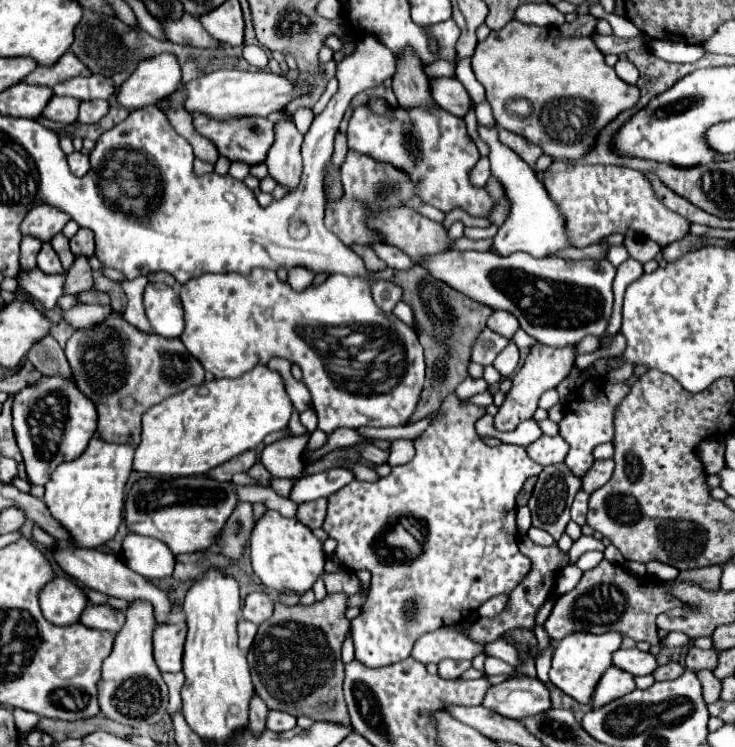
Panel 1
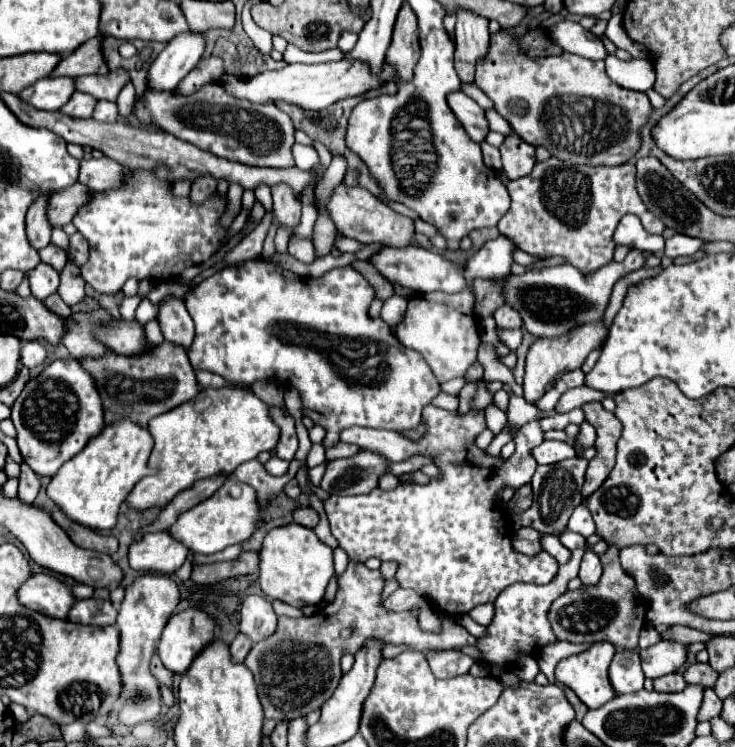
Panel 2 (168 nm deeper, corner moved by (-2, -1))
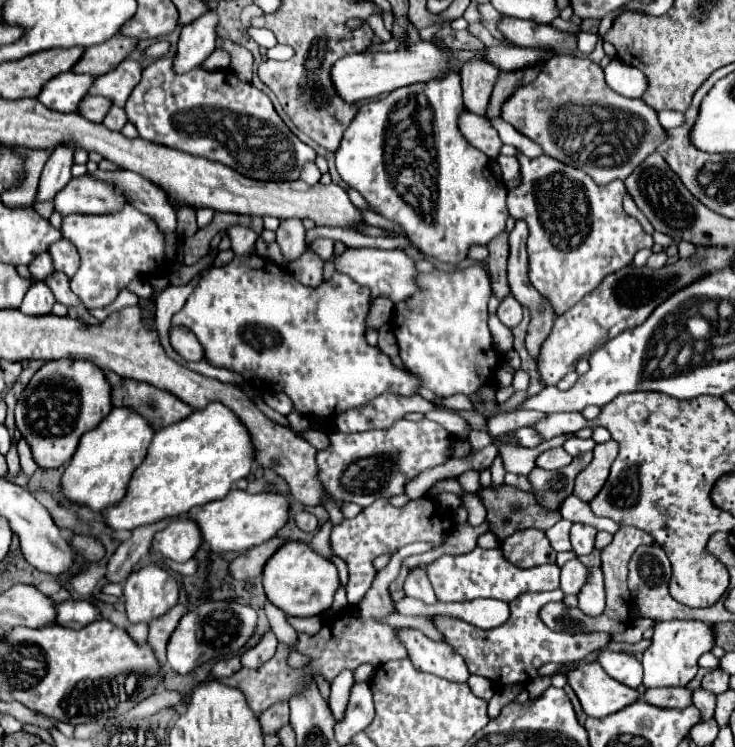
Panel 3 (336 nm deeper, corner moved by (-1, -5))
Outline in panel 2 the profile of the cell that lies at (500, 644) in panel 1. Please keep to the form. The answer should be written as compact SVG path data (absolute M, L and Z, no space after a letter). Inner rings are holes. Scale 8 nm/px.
M349 561L343 575L337 577L337 583L339 591L333 603L325 605L311 617L279 617L277 631L267 637L267 641L259 641L251 647L245 663L255 675L265 719L291 721L295 717L305 717L311 711L321 709L323 701L331 697L343 675L339 659L343 657L343 653L355 653L369 637L383 639L391 645L409 645L411 649L423 653L429 649L451 649L461 645L475 647L477 637L469 635L449 615L439 613L439 619L443 621L443 631L435 635L421 631L417 625L417 617L409 611L385 611L381 607L381 573L369 571L363 563Z

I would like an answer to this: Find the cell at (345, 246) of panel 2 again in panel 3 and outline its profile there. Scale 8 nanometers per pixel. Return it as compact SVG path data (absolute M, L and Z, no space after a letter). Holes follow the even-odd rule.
M314 239L312 243L308 243L308 247L316 253L316 255L320 255L324 261L328 261L332 255L334 255L334 241L332 239Z

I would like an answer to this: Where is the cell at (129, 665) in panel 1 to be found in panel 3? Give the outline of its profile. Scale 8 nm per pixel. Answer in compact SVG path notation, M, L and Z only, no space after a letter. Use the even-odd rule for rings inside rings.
M148 565L126 579L124 599L128 619L148 623L178 603L178 583L166 569Z

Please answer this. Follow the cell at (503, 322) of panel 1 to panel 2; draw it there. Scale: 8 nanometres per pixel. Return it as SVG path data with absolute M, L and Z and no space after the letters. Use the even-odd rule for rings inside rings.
M501 305L495 315L493 315L495 323L499 329L521 329L521 317L515 309L511 309L509 305Z

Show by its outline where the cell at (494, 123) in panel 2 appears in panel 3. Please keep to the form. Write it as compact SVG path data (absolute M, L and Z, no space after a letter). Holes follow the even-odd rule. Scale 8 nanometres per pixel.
M518 153L522 167L522 185L508 193L508 211L516 219L524 219L530 229L528 237L528 279L530 283L552 303L556 315L566 313L584 295L594 291L600 281L626 265L632 263L638 249L650 249L654 245L652 235L648 235L636 217L630 217L622 209L622 197L628 193L622 181L612 181L608 185L596 185L584 171L564 165L548 155L528 159Z

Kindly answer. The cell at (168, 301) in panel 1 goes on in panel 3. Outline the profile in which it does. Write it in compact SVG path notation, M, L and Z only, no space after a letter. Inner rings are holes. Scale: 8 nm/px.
M174 327L172 329L170 345L186 361L202 361L204 359L204 349L202 349L200 341L194 337L192 331L188 331L184 327Z

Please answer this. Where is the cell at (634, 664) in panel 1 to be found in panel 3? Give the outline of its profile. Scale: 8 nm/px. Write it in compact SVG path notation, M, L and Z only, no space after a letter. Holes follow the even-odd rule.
M674 619L656 623L652 643L642 657L644 687L686 687L698 671L700 655L712 651L714 643L714 629L704 621Z

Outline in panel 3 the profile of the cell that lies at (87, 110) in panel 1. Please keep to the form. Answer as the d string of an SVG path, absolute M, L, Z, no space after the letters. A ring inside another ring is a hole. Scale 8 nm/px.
M114 105L114 109L110 109L108 115L104 117L104 125L106 125L108 129L112 129L112 131L122 131L122 127L126 125L126 121L128 121L126 111L124 111L122 107L116 107L116 105Z

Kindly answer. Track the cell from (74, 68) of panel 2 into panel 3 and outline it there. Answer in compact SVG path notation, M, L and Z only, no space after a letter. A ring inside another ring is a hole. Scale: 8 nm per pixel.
M114 35L112 39L104 41L102 45L92 45L86 49L82 59L76 63L72 71L76 73L90 73L90 75L104 75L118 67L138 45L138 39L126 35Z

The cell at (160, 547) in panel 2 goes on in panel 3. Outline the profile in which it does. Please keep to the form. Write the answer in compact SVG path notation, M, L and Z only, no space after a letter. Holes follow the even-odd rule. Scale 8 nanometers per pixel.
M180 517L154 535L152 551L158 551L164 557L184 563L192 559L192 555L200 545L202 545L202 535L198 525L194 525L190 517Z

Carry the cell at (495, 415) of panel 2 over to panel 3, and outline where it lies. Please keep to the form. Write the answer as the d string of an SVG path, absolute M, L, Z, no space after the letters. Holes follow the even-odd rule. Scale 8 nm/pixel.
M498 454L491 467L492 485L494 489L499 489L504 484L506 470L504 469L502 459Z

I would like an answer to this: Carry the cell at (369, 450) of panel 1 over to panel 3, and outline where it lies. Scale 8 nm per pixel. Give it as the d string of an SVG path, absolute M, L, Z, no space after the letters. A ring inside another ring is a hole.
M306 429L306 431L302 431L302 437L304 437L308 443L312 443L318 451L320 451L320 449L324 449L324 447L328 447L328 435L326 435L326 433L322 433L322 431Z

